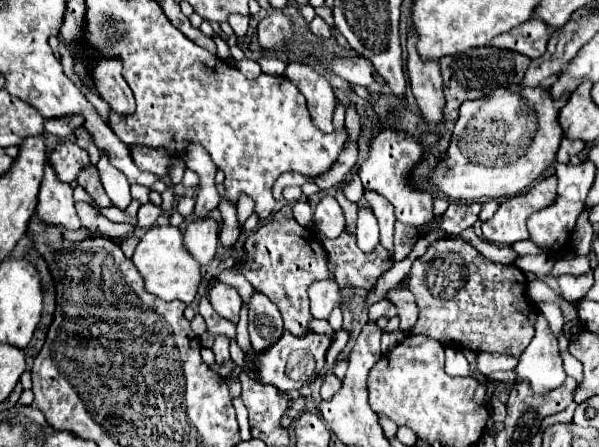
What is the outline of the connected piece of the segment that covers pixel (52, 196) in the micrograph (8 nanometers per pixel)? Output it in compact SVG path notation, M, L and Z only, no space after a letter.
M45 165L45 177L39 191L37 217L45 225L55 225L63 229L81 229L81 221L73 207L73 187L69 183L59 183L51 165Z

